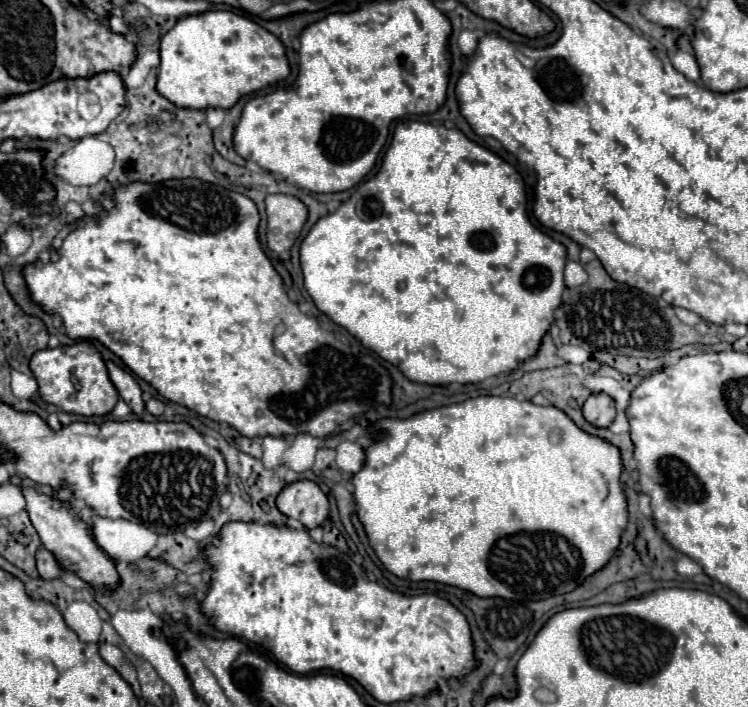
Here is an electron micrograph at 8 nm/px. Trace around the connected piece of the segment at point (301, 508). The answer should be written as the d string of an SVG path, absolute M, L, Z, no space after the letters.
M296 481L276 499L278 509L298 519L306 529L320 527L328 517L328 497L314 481Z

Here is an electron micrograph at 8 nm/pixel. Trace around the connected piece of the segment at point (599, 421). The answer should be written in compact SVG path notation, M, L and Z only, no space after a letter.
M606 393L590 395L582 407L582 415L594 427L608 427L616 417L614 401Z

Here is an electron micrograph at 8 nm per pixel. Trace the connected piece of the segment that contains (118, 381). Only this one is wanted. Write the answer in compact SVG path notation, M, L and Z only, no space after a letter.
M112 361L106 363L108 367L108 375L110 375L110 381L114 383L120 399L136 413L140 415L144 411L144 401L142 401L142 391L136 383L136 379L128 373L128 371L122 371L122 367L114 365Z

